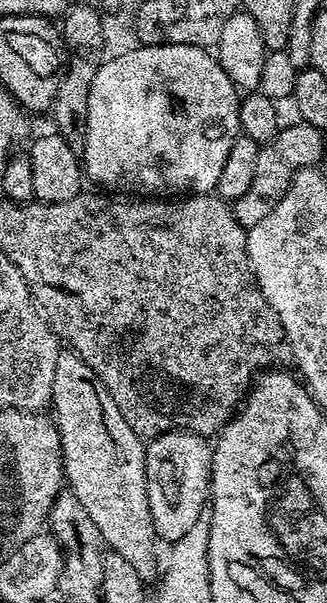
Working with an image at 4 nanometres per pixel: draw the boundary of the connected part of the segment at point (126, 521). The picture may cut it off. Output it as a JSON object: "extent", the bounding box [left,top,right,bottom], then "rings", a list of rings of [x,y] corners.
{"extent":[51,351,157,583],"rings":[[[74,351],[60,352],[57,359],[57,375],[53,377],[53,395],[51,405],[55,426],[59,429],[59,438],[63,448],[63,476],[66,484],[81,499],[81,507],[89,511],[89,519],[97,523],[101,531],[104,546],[110,552],[123,556],[141,575],[144,583],[151,583],[157,577],[157,557],[155,545],[157,538],[153,527],[153,518],[149,509],[147,494],[146,448],[144,442],[135,434],[133,427],[125,423],[125,415],[117,411],[113,395],[101,383],[101,379],[81,360]]]}

